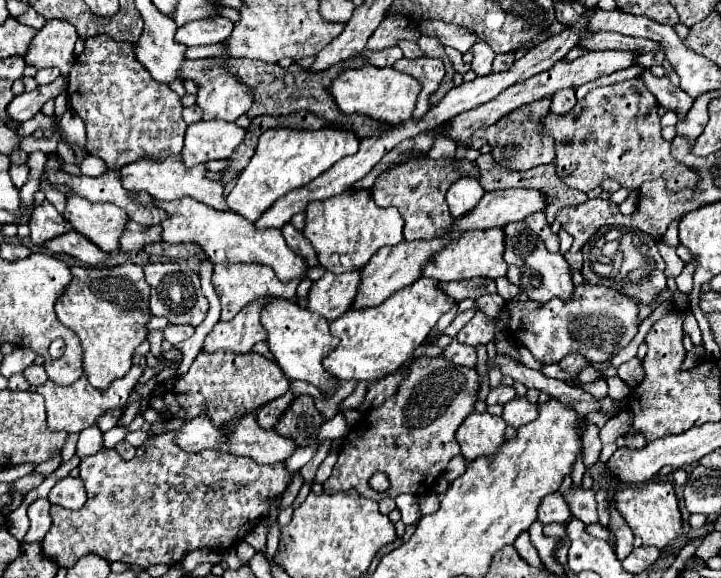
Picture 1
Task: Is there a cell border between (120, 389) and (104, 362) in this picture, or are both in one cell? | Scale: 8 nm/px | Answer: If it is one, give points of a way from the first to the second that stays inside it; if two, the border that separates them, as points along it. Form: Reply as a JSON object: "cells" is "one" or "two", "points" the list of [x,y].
{"cells":"two","points":[[83,376],[86,376],[92,387],[99,389],[99,392],[105,392],[112,381],[125,377],[133,366]]}

